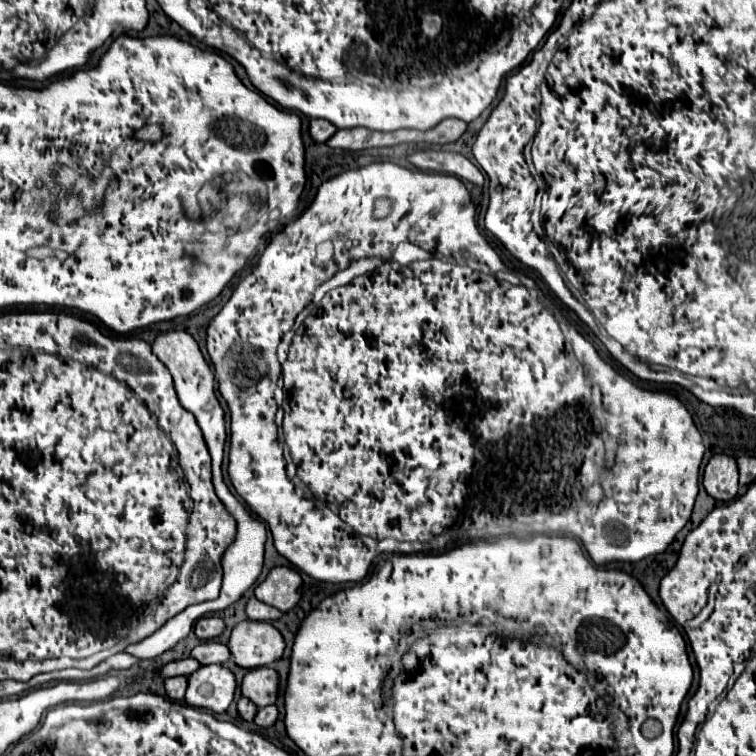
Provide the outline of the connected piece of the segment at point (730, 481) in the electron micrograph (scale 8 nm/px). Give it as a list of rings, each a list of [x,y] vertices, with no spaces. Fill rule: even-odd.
[[[713,455],[703,473],[705,491],[717,501],[731,501],[739,491],[737,461],[731,455]]]

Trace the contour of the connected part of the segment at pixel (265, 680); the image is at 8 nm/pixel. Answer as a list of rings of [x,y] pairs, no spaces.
[[[269,667],[249,671],[241,683],[241,693],[257,707],[275,703],[279,695],[279,673]]]

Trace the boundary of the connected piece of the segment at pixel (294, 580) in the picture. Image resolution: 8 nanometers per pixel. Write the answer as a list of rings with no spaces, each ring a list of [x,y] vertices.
[[[275,567],[265,581],[255,587],[255,597],[285,613],[299,603],[301,583],[301,575],[293,567]]]

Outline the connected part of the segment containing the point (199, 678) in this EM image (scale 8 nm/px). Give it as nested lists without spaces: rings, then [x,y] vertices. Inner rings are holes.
[[[205,665],[189,675],[185,701],[197,709],[223,713],[235,697],[237,681],[231,669],[223,665]]]

